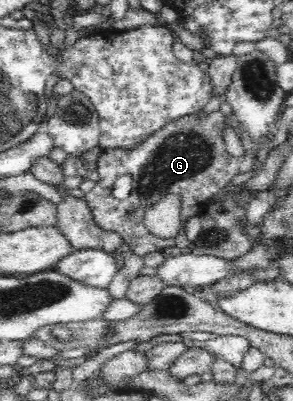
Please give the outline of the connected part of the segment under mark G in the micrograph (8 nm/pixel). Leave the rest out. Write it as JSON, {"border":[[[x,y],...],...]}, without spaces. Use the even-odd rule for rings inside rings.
{"border":[[[221,110],[211,111],[202,118],[199,118],[199,112],[195,112],[167,122],[133,150],[104,150],[96,169],[101,180],[83,198],[91,208],[97,226],[119,234],[124,247],[141,257],[154,251],[162,252],[168,247],[188,247],[190,241],[185,235],[185,224],[201,213],[199,205],[210,201],[212,195],[225,188],[237,175],[250,171],[256,160],[255,154],[235,157],[225,150],[223,133],[229,127],[229,120]],[[125,174],[133,176],[132,190],[125,199],[115,198],[111,193],[113,185],[119,176]],[[167,194],[177,194],[181,198],[181,227],[179,233],[169,239],[152,235],[143,221],[145,210]]]}

